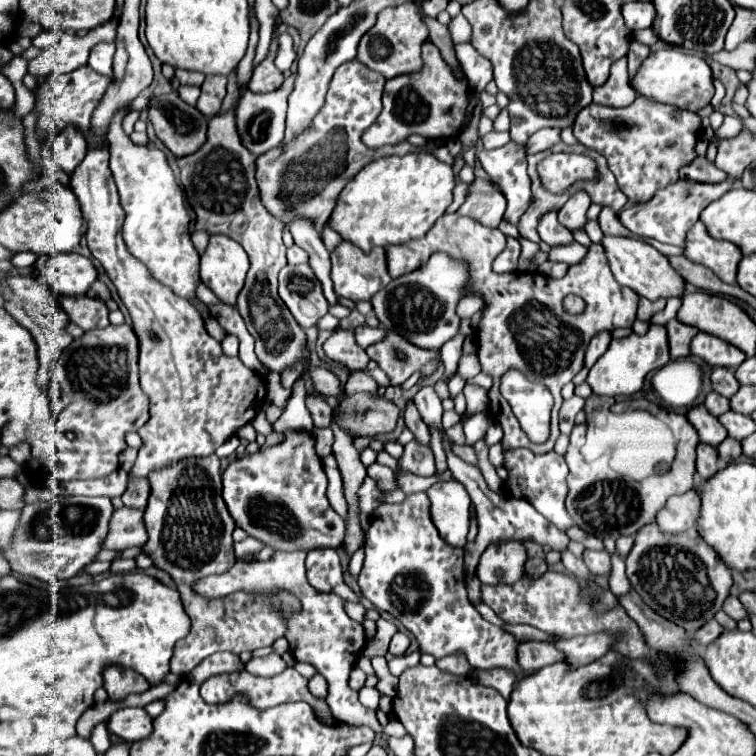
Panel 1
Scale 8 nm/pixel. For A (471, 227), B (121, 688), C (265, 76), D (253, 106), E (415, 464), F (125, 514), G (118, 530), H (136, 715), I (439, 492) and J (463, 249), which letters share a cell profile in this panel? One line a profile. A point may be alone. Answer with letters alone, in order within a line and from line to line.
A J
B
C
D
E
F G
H
I

